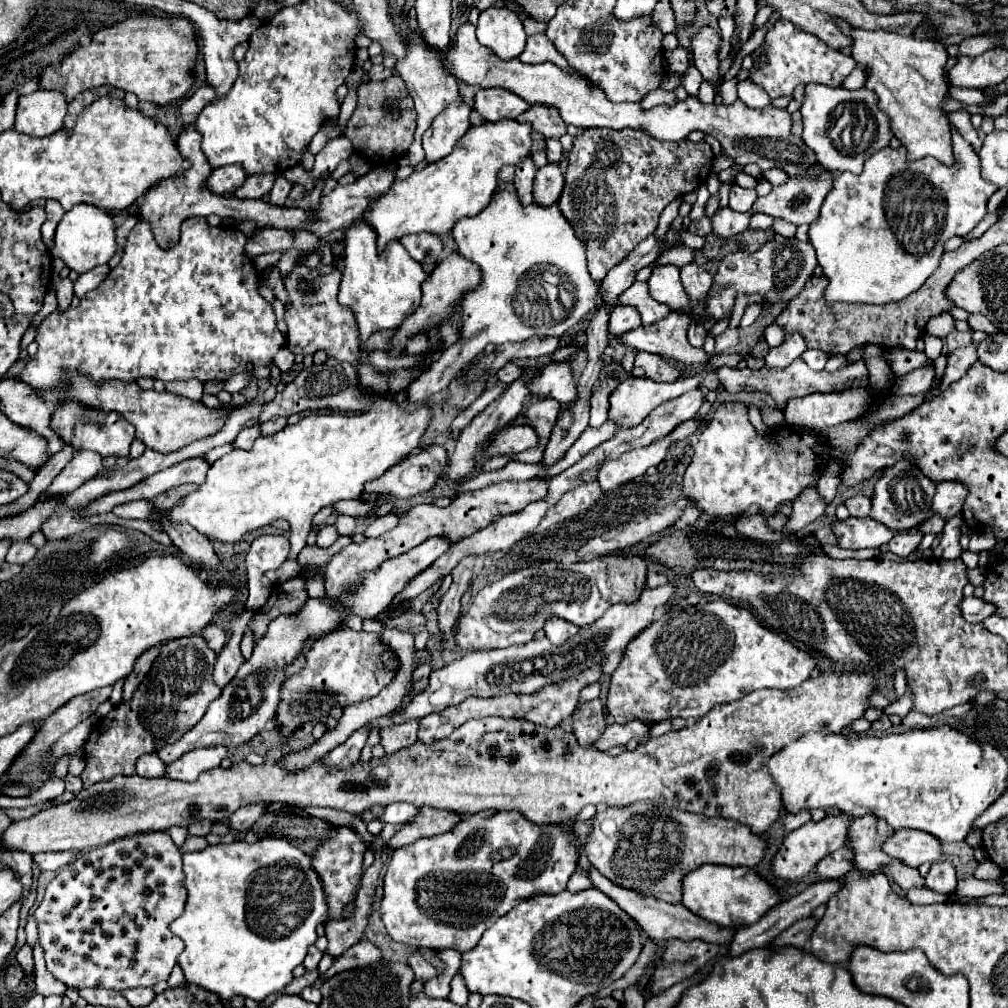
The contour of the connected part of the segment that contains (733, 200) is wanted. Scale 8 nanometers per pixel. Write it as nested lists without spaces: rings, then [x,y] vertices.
[[[737,184],[731,186],[729,208],[737,210],[737,212],[749,212],[755,200],[757,200],[757,192],[755,190],[747,190],[747,188],[741,188]]]

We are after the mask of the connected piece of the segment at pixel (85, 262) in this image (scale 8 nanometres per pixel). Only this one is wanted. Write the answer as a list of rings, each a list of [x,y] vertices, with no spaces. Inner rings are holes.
[[[77,204],[61,218],[55,232],[55,248],[51,254],[61,258],[67,264],[67,268],[83,274],[95,268],[97,264],[107,264],[115,256],[117,252],[115,238],[117,238],[117,226],[113,222],[111,212],[91,204]]]

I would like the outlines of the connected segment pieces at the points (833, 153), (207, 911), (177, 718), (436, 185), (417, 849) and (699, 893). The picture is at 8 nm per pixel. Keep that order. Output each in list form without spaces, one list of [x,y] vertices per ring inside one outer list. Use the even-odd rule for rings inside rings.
[[[809,84],[805,86],[805,100],[801,106],[803,114],[803,142],[817,154],[817,162],[825,166],[831,172],[853,172],[861,174],[863,164],[873,156],[875,152],[889,146],[893,132],[889,128],[889,118],[879,112],[877,108],[877,96],[865,88],[859,90],[847,90],[843,86],[831,88],[823,84]],[[839,118],[849,118],[849,124],[839,130],[839,136],[833,132]]]
[[[261,838],[257,842],[245,842],[245,840],[235,840],[231,844],[217,844],[217,846],[207,846],[199,852],[191,852],[191,854],[183,854],[183,872],[185,872],[185,886],[187,886],[187,904],[185,904],[185,912],[171,924],[171,932],[175,936],[179,936],[185,942],[185,950],[179,956],[179,966],[183,968],[183,974],[187,978],[187,982],[195,982],[211,992],[215,992],[217,996],[221,996],[223,1000],[229,1000],[235,994],[243,994],[255,1002],[261,1002],[263,998],[271,996],[271,994],[285,994],[285,986],[293,980],[293,970],[303,962],[303,958],[307,956],[307,948],[313,944],[315,938],[315,930],[319,924],[323,924],[327,920],[327,898],[325,898],[325,890],[323,890],[323,882],[319,878],[319,874],[315,872],[313,864],[311,864],[311,856],[301,852],[299,848],[291,846],[287,840],[281,838]]]
[[[185,636],[167,642],[155,658],[149,674],[141,680],[131,700],[117,704],[101,724],[93,728],[85,744],[85,770],[81,780],[85,786],[109,780],[117,774],[137,774],[135,762],[143,754],[153,754],[161,744],[173,742],[189,732],[207,712],[209,704],[221,696],[221,688],[213,680],[217,654],[207,648],[201,636]]]
[[[517,120],[483,122],[481,126],[471,126],[455,144],[453,152],[439,162],[427,164],[423,170],[415,170],[407,180],[395,180],[389,194],[381,196],[373,208],[361,218],[371,224],[377,232],[377,248],[385,248],[389,240],[431,232],[445,234],[461,218],[475,216],[485,210],[497,188],[497,172],[503,166],[517,166],[521,160],[531,156],[531,124],[521,124]]]
[[[479,812],[477,816],[467,816],[463,818],[453,830],[441,834],[441,836],[433,836],[433,838],[425,838],[425,840],[417,840],[409,846],[397,848],[387,864],[387,872],[383,878],[383,900],[381,900],[381,920],[387,928],[387,934],[401,944],[413,946],[413,948],[455,948],[459,952],[467,952],[469,948],[475,948],[477,942],[481,940],[483,932],[501,916],[505,916],[509,910],[513,910],[519,902],[535,896],[535,894],[559,894],[561,890],[565,890],[569,876],[575,872],[577,868],[577,860],[579,860],[579,850],[577,850],[579,842],[567,842],[567,838],[563,836],[559,826],[539,826],[533,824],[529,820],[525,820],[519,812]]]
[[[703,864],[701,868],[691,870],[683,878],[683,900],[681,904],[707,920],[709,924],[717,924],[721,928],[729,926],[749,926],[757,922],[769,908],[779,904],[777,892],[761,880],[751,868],[729,868],[729,866],[711,866]]]

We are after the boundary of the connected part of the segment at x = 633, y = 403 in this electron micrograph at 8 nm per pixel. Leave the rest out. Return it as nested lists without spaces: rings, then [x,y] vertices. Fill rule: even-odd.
[[[731,353],[731,354],[715,354],[710,357],[709,366],[702,369],[696,374],[691,374],[691,376],[681,376],[679,380],[671,382],[671,384],[663,384],[663,382],[653,382],[649,378],[631,378],[631,380],[625,380],[617,386],[617,390],[611,394],[609,402],[611,402],[611,410],[609,410],[609,418],[613,422],[617,422],[621,428],[631,428],[631,426],[637,426],[641,424],[641,420],[653,410],[657,408],[659,404],[671,400],[671,398],[677,398],[689,390],[695,390],[708,374],[710,374],[715,368],[721,366],[729,366],[731,368],[736,367],[736,365],[743,360],[745,357],[741,354]]]

